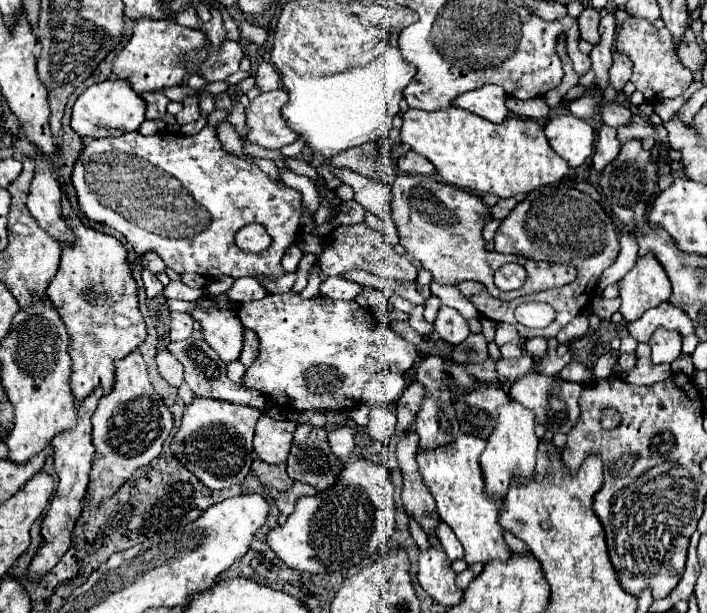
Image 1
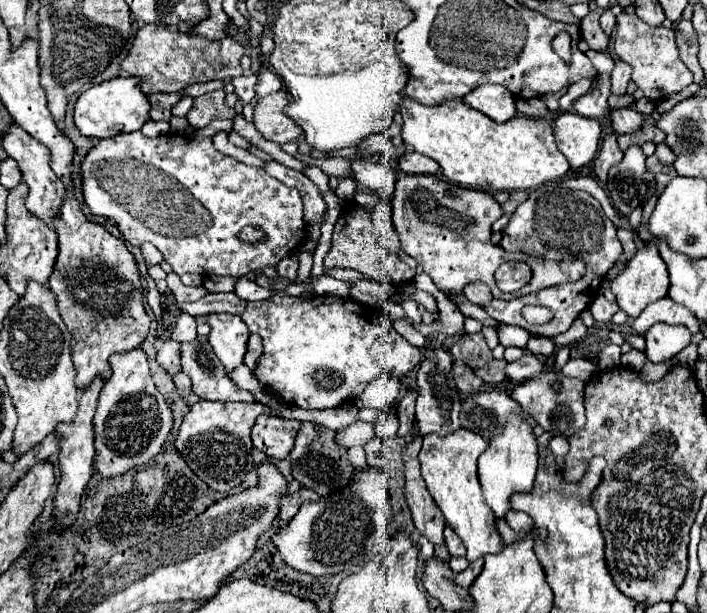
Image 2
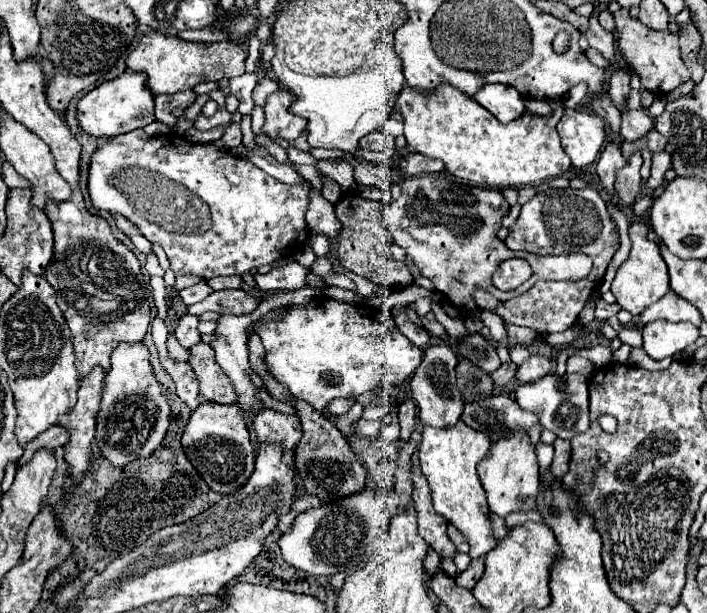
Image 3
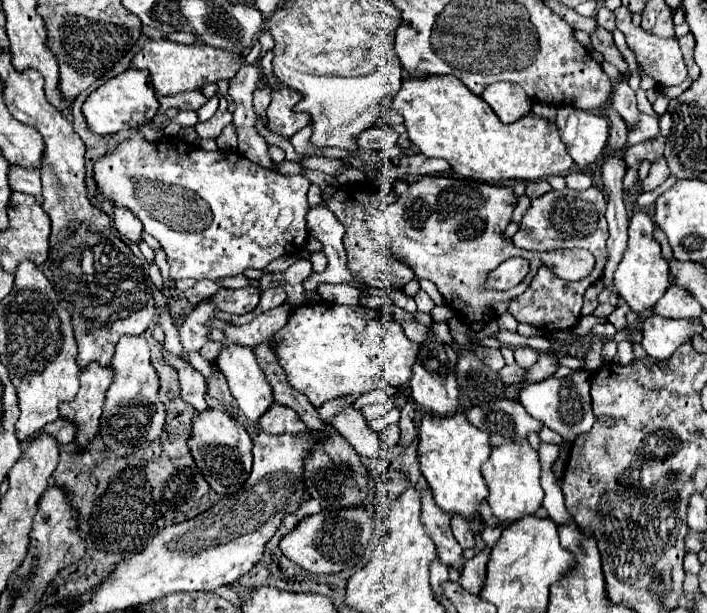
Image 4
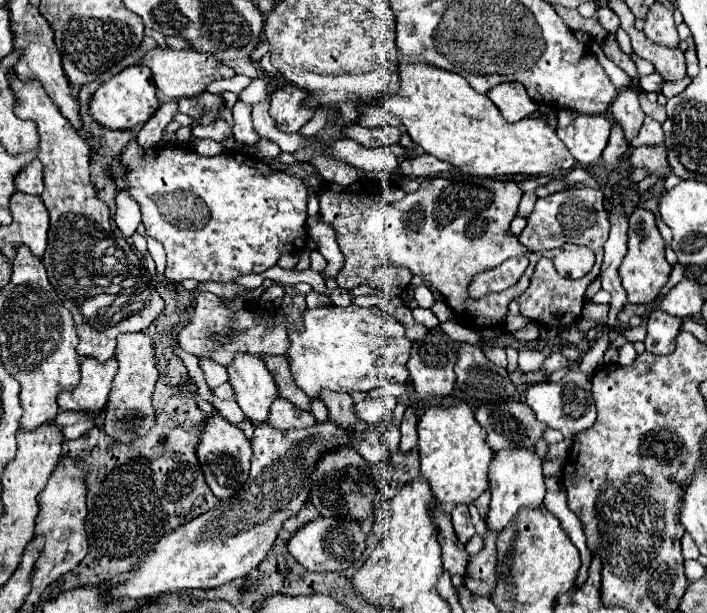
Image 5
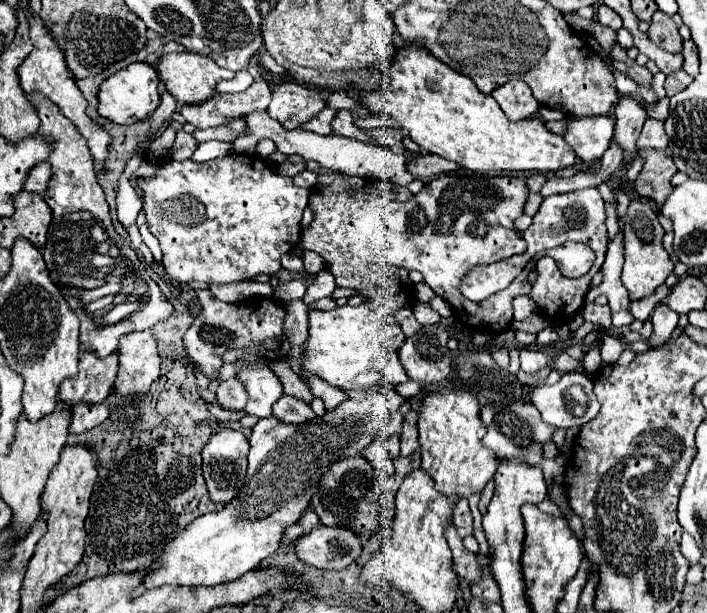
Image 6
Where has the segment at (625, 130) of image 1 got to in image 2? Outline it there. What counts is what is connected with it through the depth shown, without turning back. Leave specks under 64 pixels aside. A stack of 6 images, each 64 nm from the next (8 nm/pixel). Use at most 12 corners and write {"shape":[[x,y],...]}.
{"shape":[[650,118],[638,132],[618,136],[626,150],[632,144],[642,146],[646,140],[664,142],[664,130],[656,128]]}

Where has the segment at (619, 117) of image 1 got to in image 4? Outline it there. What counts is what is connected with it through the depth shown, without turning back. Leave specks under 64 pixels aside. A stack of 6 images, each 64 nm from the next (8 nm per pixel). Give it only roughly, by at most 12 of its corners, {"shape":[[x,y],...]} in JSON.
{"shape":[[646,114],[628,128],[628,144],[658,136],[658,120]]}

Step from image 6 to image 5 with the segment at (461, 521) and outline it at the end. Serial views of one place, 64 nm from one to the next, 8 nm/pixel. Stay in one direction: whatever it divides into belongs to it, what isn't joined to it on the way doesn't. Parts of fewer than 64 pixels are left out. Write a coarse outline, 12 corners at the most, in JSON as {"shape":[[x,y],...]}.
{"shape":[[464,506],[452,510],[452,526],[462,544],[474,536],[470,514]]}

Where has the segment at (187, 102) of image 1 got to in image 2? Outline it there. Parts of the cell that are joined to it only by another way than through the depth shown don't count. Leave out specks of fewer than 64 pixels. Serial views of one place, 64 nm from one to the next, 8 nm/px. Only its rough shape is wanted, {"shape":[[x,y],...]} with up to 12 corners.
{"shape":[[226,92],[194,98],[186,114],[190,126],[204,128],[214,116],[232,118]]}

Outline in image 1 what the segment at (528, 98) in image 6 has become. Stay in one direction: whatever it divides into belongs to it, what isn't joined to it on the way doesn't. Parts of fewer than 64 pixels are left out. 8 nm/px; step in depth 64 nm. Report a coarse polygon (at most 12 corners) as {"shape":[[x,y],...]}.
{"shape":[[488,84],[456,96],[452,106],[500,124],[504,88]]}

